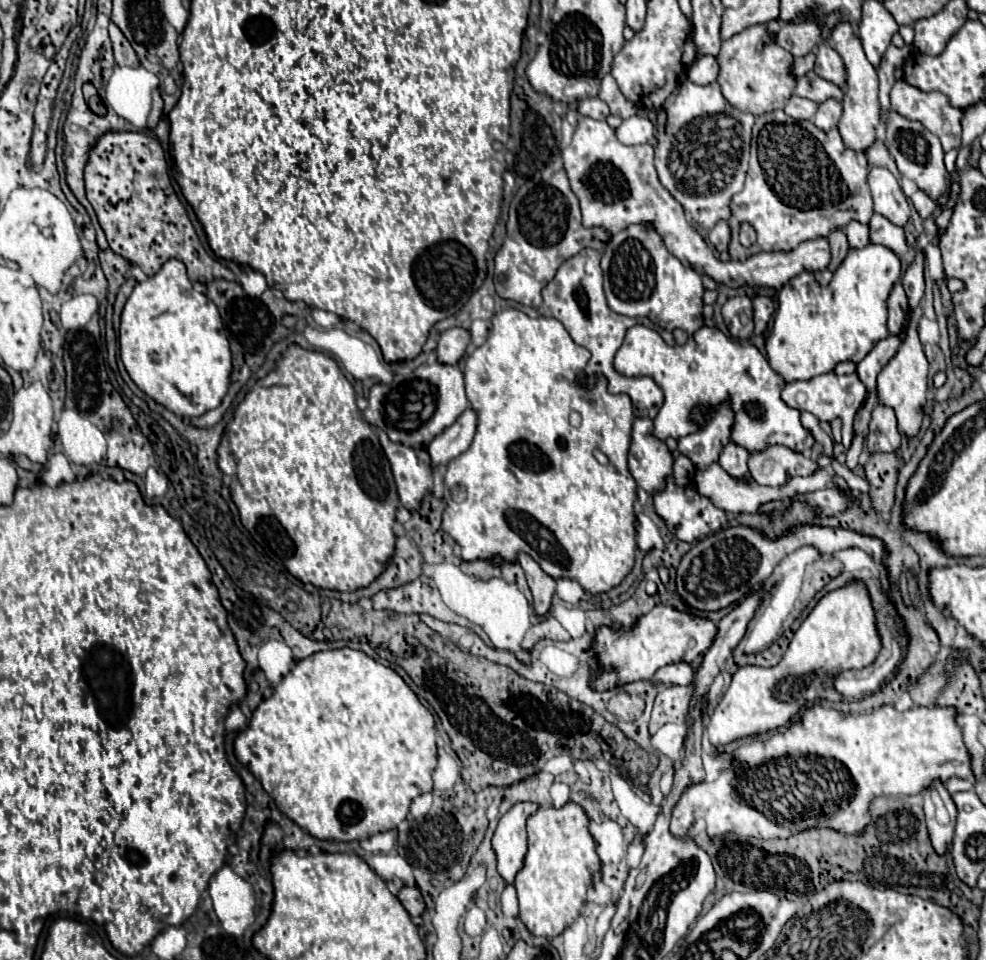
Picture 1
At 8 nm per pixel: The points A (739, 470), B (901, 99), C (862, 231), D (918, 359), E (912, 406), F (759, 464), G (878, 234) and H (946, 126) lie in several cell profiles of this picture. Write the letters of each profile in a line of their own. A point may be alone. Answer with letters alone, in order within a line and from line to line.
A
B H
C
D E
F
G

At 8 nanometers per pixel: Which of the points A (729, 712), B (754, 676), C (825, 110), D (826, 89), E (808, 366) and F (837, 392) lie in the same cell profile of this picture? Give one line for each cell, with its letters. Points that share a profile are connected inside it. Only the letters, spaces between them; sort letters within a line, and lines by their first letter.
A B
C
D
E
F

